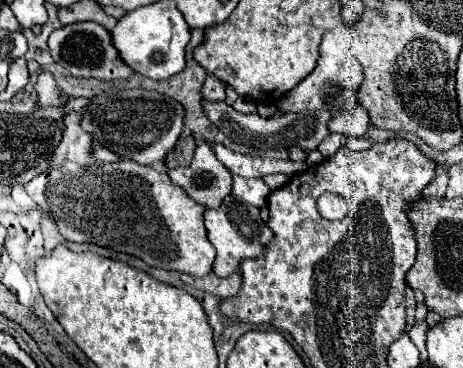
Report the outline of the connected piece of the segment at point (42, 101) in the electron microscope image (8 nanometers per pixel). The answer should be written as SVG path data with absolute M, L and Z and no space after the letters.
M41 72L35 84L35 90L39 94L39 108L47 108L47 106L61 106L65 104L65 98L59 96L55 80L49 72Z

